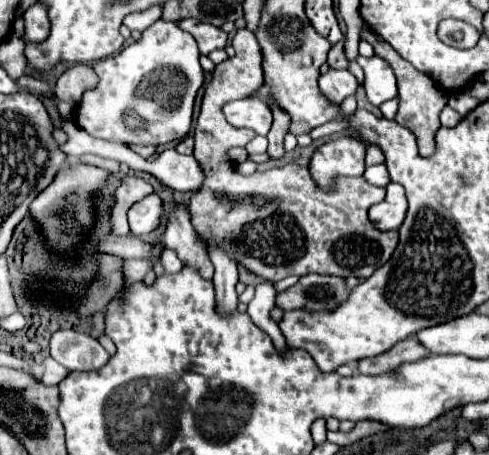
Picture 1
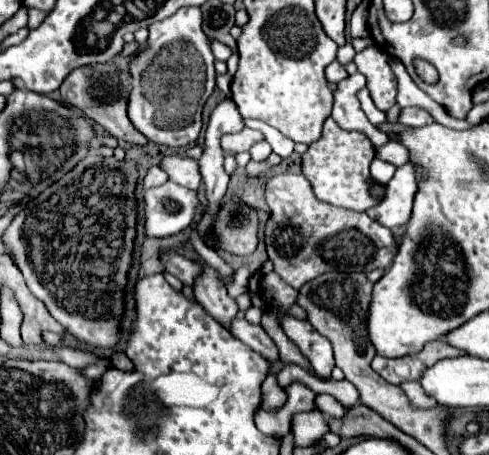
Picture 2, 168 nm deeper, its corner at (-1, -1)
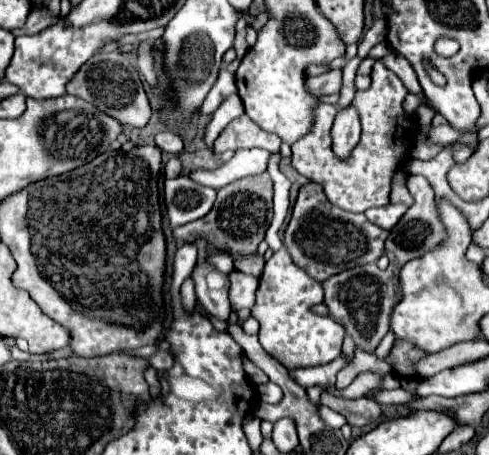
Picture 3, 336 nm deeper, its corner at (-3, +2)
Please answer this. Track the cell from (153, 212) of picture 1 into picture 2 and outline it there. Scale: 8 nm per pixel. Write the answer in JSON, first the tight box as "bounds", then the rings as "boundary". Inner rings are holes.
{"bounds":[145,182,201,238],"boundary":[[[167,182],[145,192],[145,230],[147,236],[165,238],[185,230],[201,208],[199,192]]]}

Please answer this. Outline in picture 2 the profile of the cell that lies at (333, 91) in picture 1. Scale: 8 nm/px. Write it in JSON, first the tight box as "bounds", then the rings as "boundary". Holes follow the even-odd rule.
{"bounds":[331,72,389,148],"boundary":[[[355,72],[353,76],[347,76],[343,82],[337,84],[335,90],[335,104],[333,104],[333,114],[331,118],[347,132],[351,130],[365,130],[369,140],[373,142],[375,148],[383,146],[389,142],[387,134],[377,130],[365,116],[365,112],[359,106],[357,100],[357,90],[365,88],[365,76],[361,72]]]}

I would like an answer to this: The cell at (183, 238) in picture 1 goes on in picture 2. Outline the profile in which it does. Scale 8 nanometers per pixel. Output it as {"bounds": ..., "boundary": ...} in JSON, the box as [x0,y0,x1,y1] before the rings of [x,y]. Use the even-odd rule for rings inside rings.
{"bounds":[193,266,237,330],"boundary":[[[205,266],[203,274],[195,282],[193,292],[197,302],[207,310],[207,314],[229,330],[229,320],[237,316],[237,304],[233,298],[229,298],[215,268]]]}

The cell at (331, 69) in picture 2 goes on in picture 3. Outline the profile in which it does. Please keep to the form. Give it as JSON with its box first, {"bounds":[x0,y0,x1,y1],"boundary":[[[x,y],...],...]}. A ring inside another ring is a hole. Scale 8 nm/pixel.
{"bounds":[307,69,341,95],"boundary":[[[329,69],[317,77],[309,77],[307,85],[311,87],[311,91],[315,91],[315,95],[331,95],[341,89],[341,75],[341,69]]]}

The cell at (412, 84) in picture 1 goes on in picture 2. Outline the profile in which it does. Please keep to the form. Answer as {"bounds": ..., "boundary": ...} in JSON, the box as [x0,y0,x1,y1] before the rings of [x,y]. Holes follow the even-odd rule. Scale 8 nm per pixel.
{"bounds":[399,108,433,127],"boundary":[[[403,108],[401,116],[399,116],[401,124],[407,124],[410,127],[422,127],[432,124],[433,117],[425,110],[417,110],[417,108]]]}

